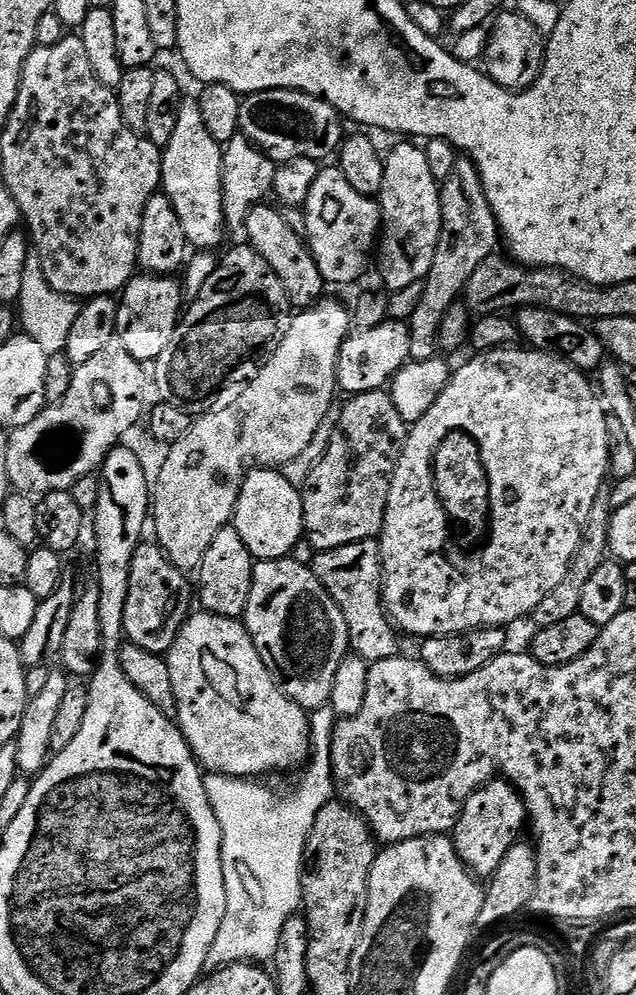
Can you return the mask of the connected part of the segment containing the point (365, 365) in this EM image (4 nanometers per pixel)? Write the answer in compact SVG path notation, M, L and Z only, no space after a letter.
M389 318L376 327L349 333L339 351L337 387L348 396L383 391L411 359L409 330L405 321Z

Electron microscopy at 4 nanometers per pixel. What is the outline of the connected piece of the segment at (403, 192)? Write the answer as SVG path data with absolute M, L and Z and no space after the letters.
M416 142L404 143L408 144L400 144L384 156L384 177L378 197L382 221L378 264L380 260L380 276L389 293L414 286L414 282L427 278L430 266L434 266L434 254L442 230L440 184L430 172L425 149Z

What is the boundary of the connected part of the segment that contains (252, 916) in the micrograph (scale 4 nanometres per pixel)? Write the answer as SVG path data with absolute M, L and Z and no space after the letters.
M329 706L317 708L311 713L312 746L310 749L310 759L303 765L302 771L299 773L299 775L301 774L300 781L298 781L289 792L275 792L274 789L267 788L264 782L256 778L221 776L219 774L205 775L204 785L206 786L206 794L210 798L210 806L218 818L218 826L222 830L222 874L226 882L226 914L222 918L222 926L218 930L218 938L214 938L214 946L210 946L210 954L206 954L206 969L215 970L218 968L227 968L230 964L238 964L241 962L271 961L274 950L278 950L279 935L282 934L284 928L289 927L291 920L288 919L290 919L296 911L301 911L304 891L300 885L300 874L304 870L304 847L308 841L310 830L314 826L314 818L318 818L318 810L322 810L322 806L326 806L328 801L333 799L334 796L334 781L332 779L332 731L336 728L337 719L336 712Z

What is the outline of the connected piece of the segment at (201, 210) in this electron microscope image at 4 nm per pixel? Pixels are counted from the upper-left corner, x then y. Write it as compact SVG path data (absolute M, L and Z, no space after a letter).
M185 99L180 106L174 138L162 150L160 182L163 195L170 198L189 245L196 250L216 250L224 240L226 225L223 210L224 148L206 130L199 99Z

